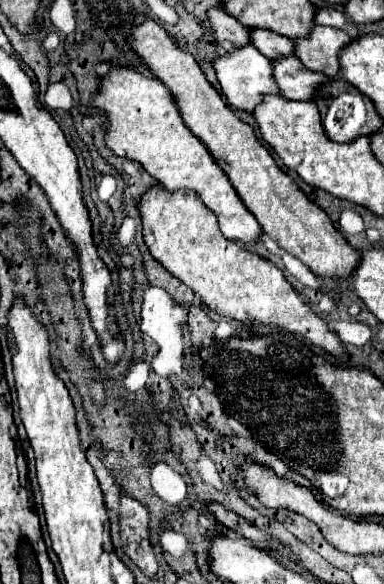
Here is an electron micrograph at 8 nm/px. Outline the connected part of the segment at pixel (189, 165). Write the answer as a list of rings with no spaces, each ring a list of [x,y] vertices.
[[[111,68],[103,76],[101,90],[99,90],[97,98],[91,100],[91,106],[99,108],[99,110],[103,110],[107,114],[107,136],[105,136],[105,140],[107,140],[107,146],[117,156],[125,156],[125,158],[137,160],[169,192],[193,190],[197,194],[197,198],[211,212],[215,212],[215,216],[219,220],[219,228],[229,240],[237,240],[237,242],[243,242],[247,246],[255,246],[255,244],[261,242],[263,230],[261,230],[259,222],[245,208],[243,200],[239,198],[239,194],[231,186],[227,174],[215,162],[215,158],[211,156],[207,146],[195,134],[191,134],[191,130],[187,128],[187,124],[181,118],[181,112],[179,112],[179,106],[177,106],[173,94],[167,90],[167,86],[163,86],[163,82],[159,78],[155,78],[153,74],[143,74],[143,72],[131,70],[131,68]]]

